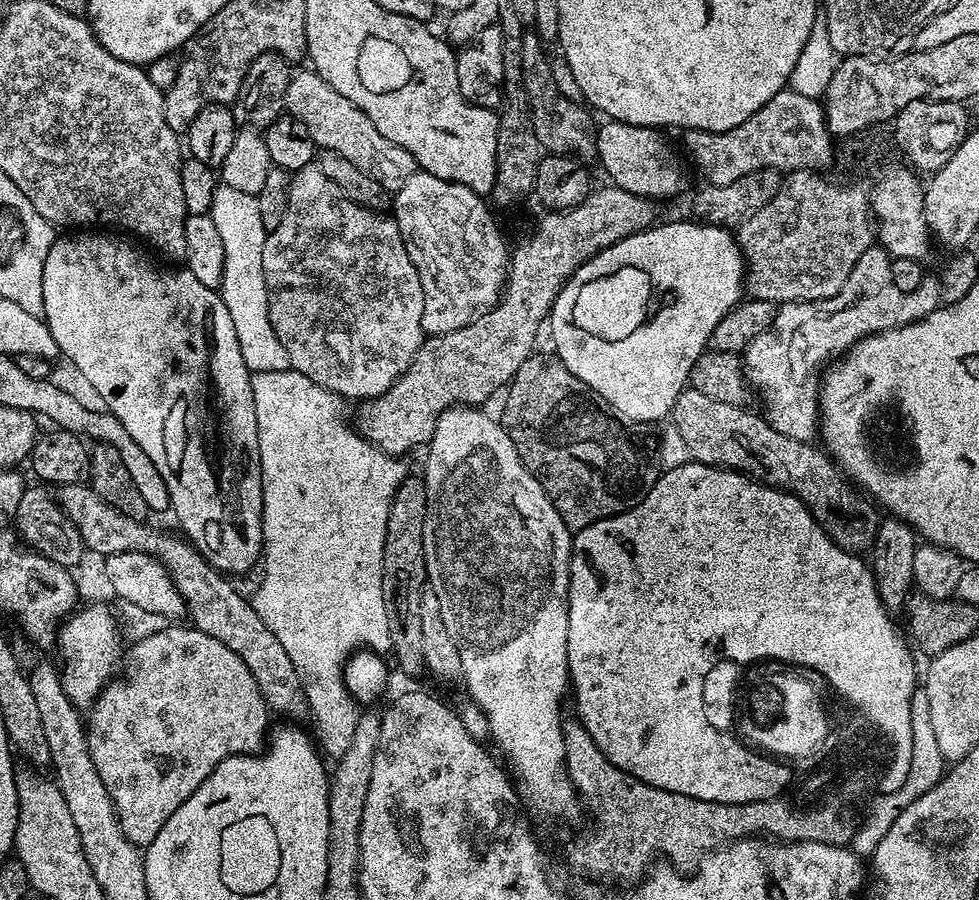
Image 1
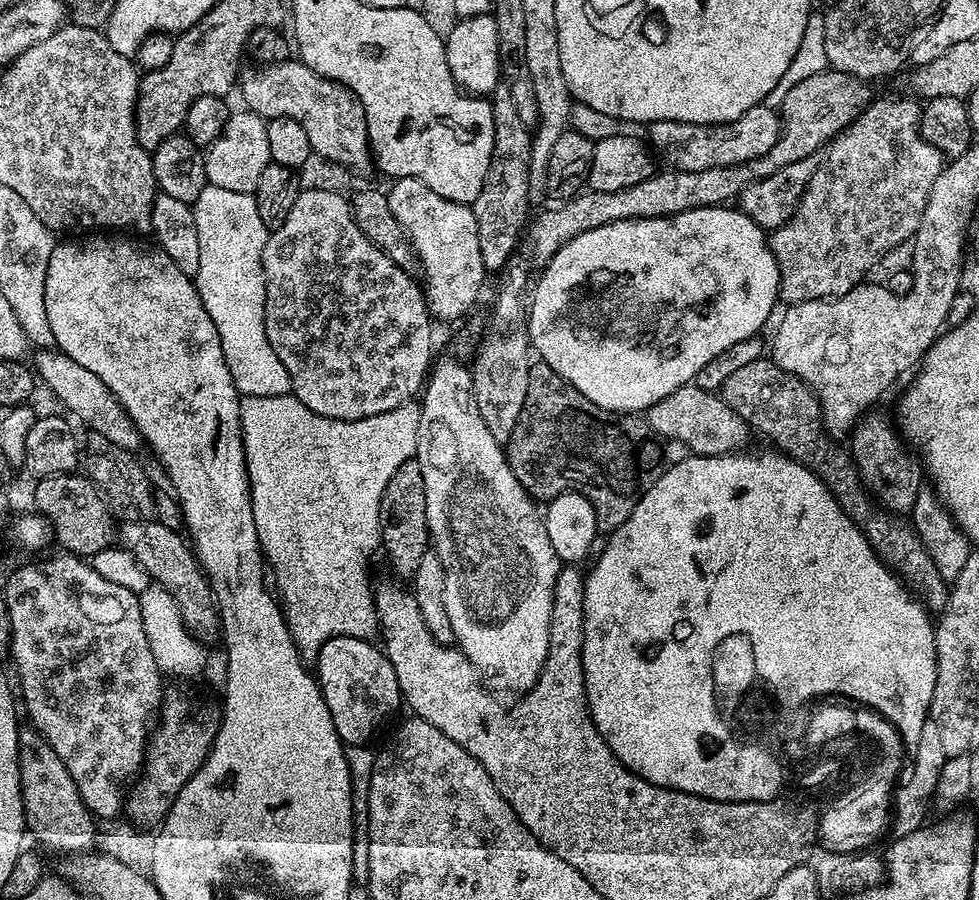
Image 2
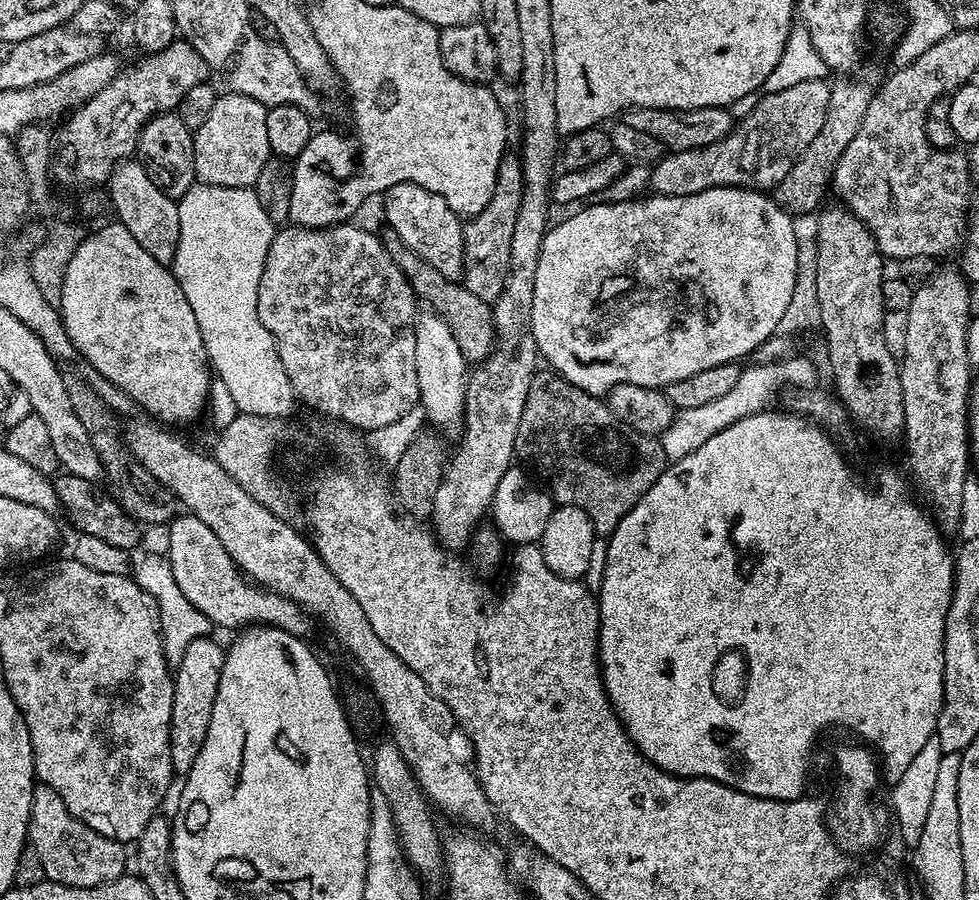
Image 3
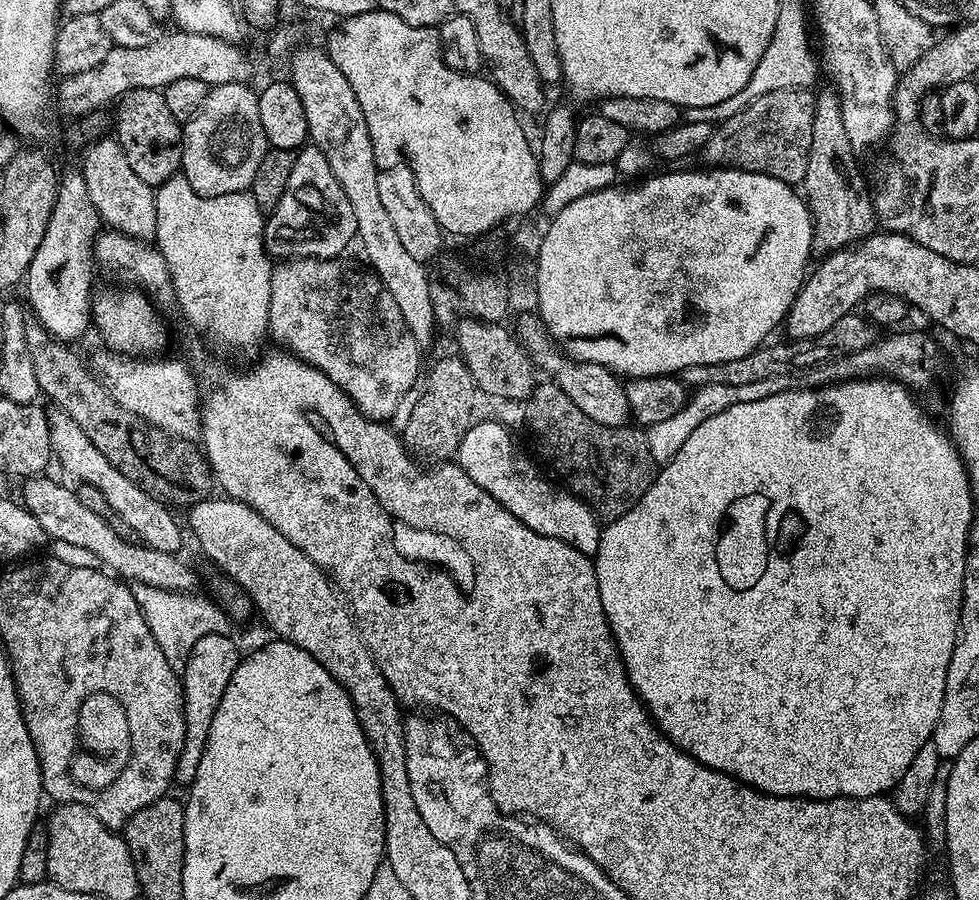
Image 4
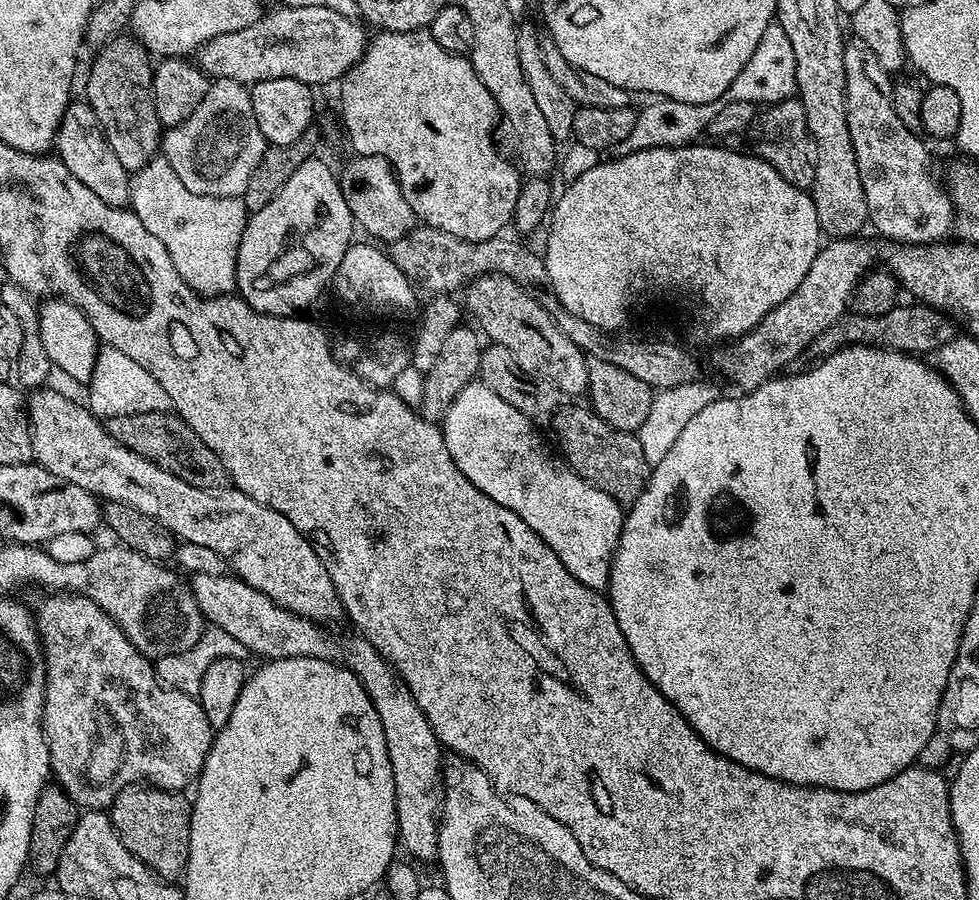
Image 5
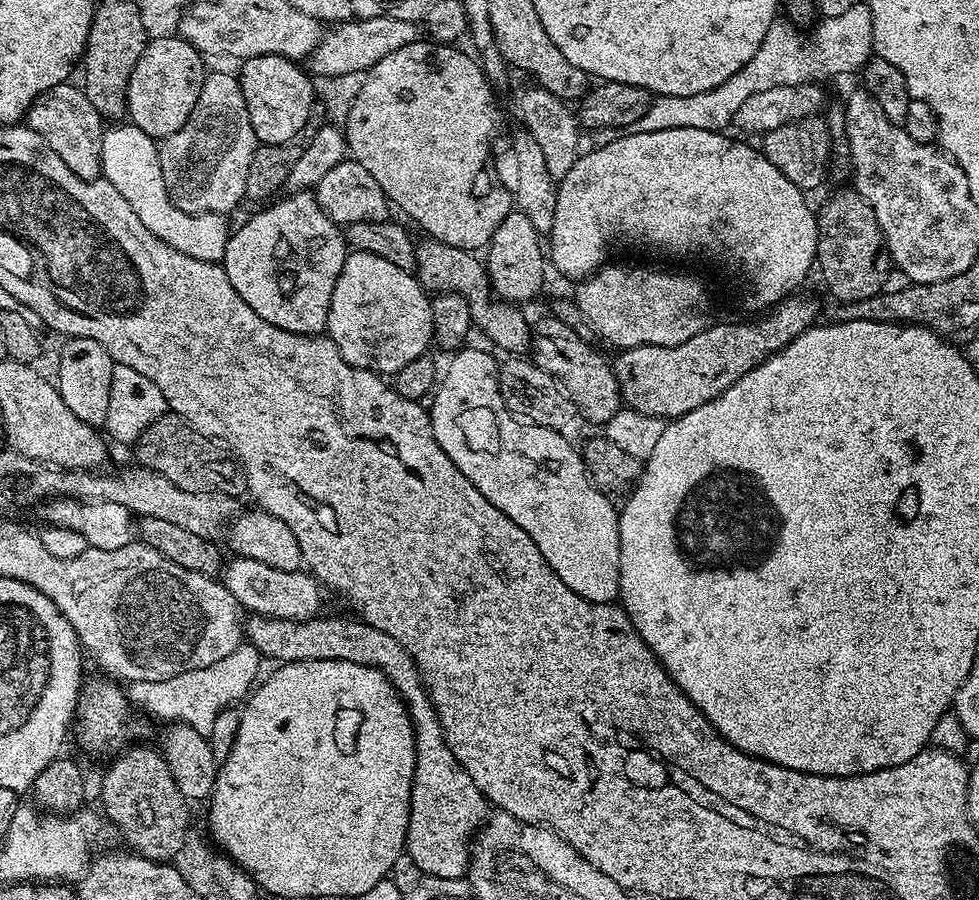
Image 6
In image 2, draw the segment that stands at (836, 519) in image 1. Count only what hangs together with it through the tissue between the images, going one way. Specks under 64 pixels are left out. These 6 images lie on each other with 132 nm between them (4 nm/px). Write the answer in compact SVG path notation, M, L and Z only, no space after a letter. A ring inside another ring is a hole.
M695 383L683 384L674 394L662 398L646 409L648 427L657 437L677 440L697 456L726 456L735 453L748 440L748 424L730 406L726 406L716 392L707 392Z

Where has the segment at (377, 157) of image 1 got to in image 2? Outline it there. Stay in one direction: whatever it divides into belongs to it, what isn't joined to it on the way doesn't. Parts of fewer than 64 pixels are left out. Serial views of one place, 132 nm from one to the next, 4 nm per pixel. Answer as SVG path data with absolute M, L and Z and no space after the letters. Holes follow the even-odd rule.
M296 58L281 60L279 64L252 67L256 68L245 67L238 76L238 92L240 88L248 103L245 104L247 111L256 112L267 121L283 116L294 118L294 122L299 122L310 137L313 153L332 164L341 164L356 172L373 167L374 156L368 143L366 114L362 110L362 102L349 88L336 80L319 76Z

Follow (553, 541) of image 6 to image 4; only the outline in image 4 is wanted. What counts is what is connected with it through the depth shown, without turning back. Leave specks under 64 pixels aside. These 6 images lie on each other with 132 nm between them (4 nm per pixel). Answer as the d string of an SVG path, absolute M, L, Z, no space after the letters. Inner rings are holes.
M477 419L460 443L455 459L460 468L482 490L486 490L503 508L510 510L514 518L521 520L530 530L558 538L574 546L582 554L595 557L602 531L601 521L589 505L563 487L551 484L534 465L528 456L516 445L516 440L496 420Z

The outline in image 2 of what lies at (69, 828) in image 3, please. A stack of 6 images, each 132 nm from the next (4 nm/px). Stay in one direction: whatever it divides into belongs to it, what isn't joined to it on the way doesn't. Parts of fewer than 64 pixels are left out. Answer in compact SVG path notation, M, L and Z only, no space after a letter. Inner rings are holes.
M21 727L18 738L18 766L20 767L20 789L22 790L22 806L24 807L24 822L27 831L31 835L33 832L37 842L45 844L48 848L69 848L72 854L91 853L98 844L97 821L82 802L74 778L70 778L70 770L66 770L62 758L58 758L58 754L54 754L54 750L37 728Z

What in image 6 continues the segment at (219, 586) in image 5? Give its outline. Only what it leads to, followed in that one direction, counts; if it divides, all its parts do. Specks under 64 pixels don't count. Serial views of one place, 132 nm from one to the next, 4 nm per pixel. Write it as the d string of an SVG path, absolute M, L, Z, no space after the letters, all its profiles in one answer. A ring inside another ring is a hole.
M252 614L247 617L243 630L247 643L254 645L261 657L268 659L269 656L275 662L293 664L299 660L345 660L377 668L392 683L408 706L416 735L410 822L404 839L407 859L412 859L413 866L424 876L461 879L468 870L473 839L489 815L490 805L476 789L458 758L454 758L450 746L446 746L442 722L434 710L432 699L428 697L422 673L406 646L402 646L398 638L390 638L386 630L378 630L356 618L348 621L324 619L283 620Z

